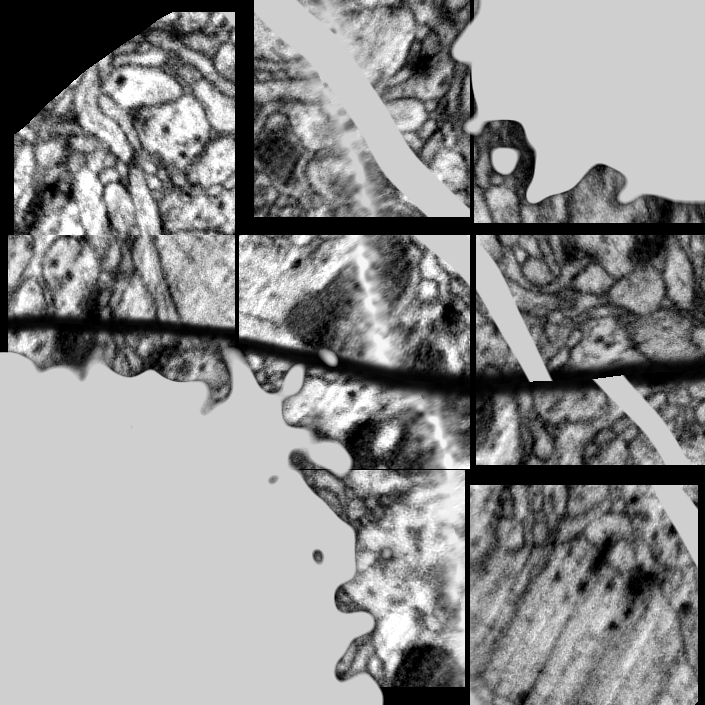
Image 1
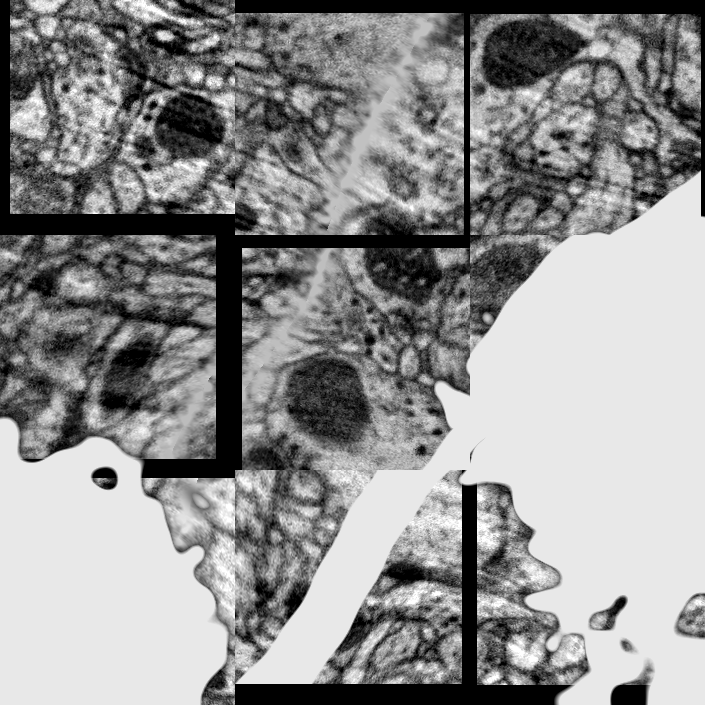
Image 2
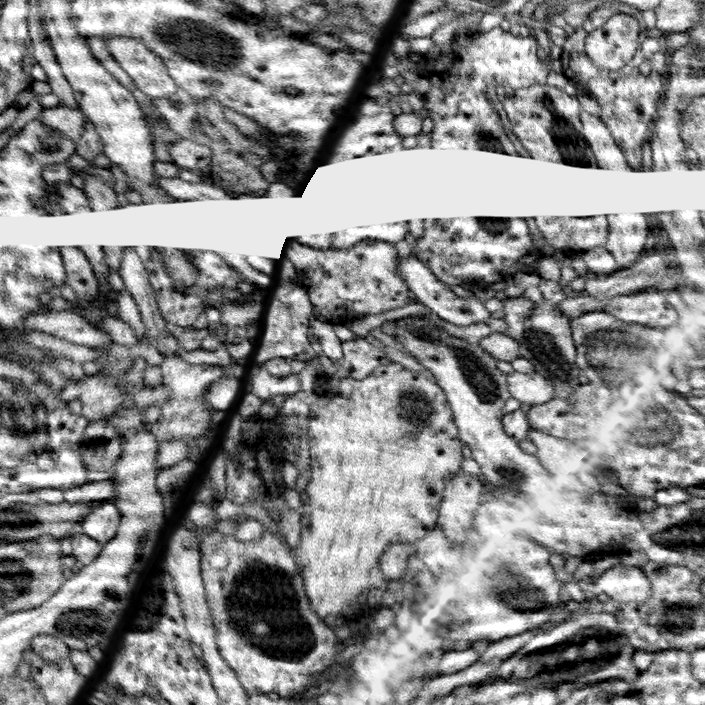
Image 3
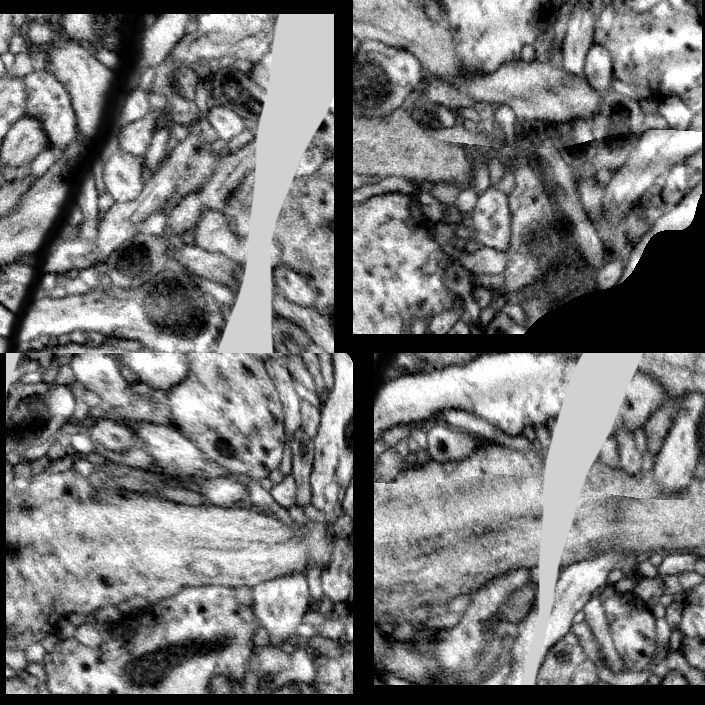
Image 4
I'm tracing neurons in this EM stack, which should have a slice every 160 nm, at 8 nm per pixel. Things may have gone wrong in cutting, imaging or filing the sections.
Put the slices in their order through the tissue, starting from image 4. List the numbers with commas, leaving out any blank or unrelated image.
4, 1, 2, 3

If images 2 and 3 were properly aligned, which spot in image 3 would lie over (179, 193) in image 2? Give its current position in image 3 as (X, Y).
(561, 239)

